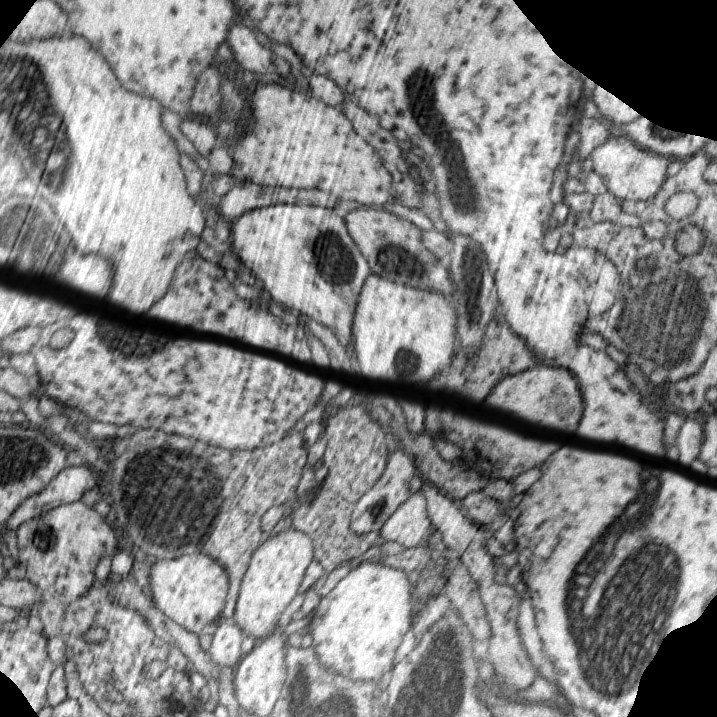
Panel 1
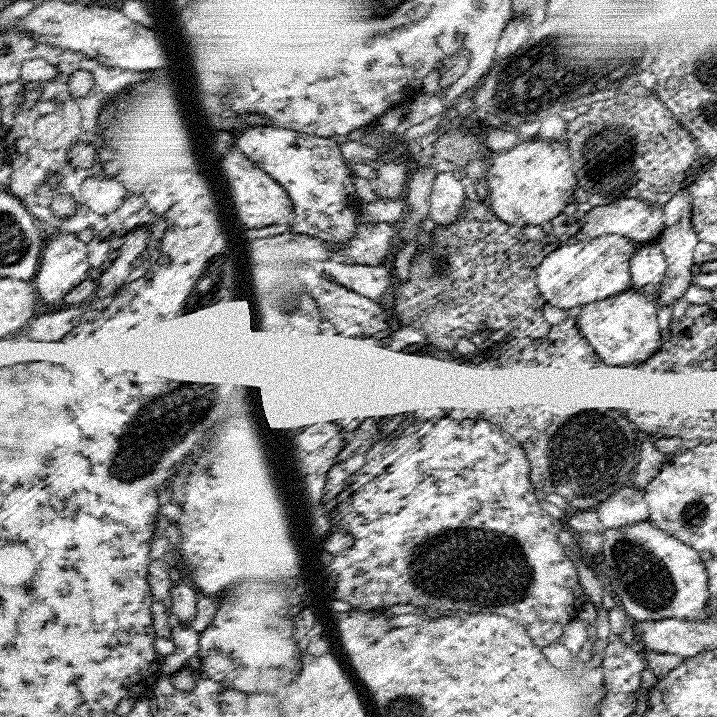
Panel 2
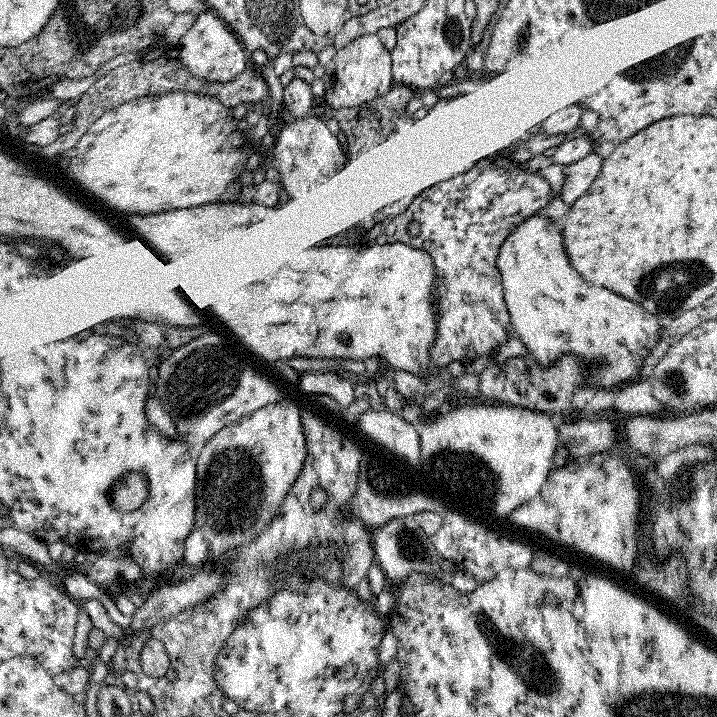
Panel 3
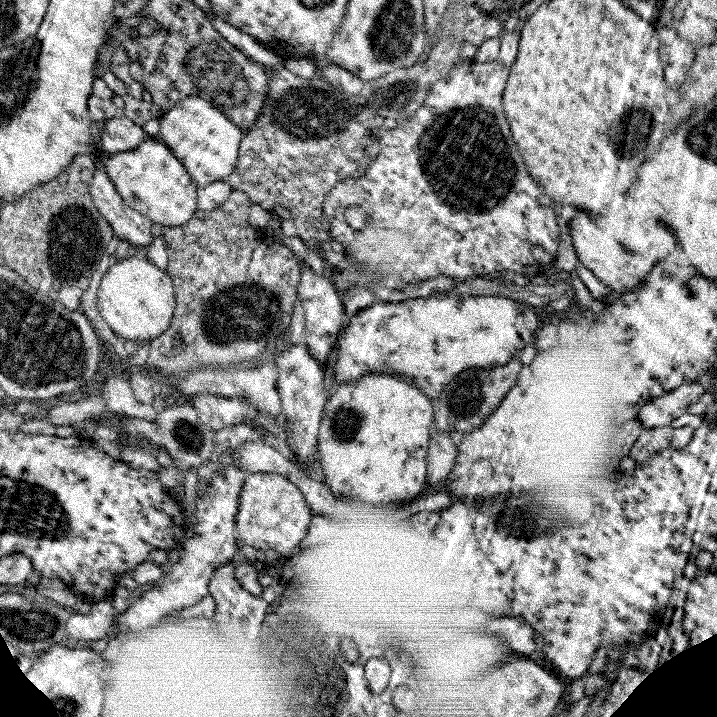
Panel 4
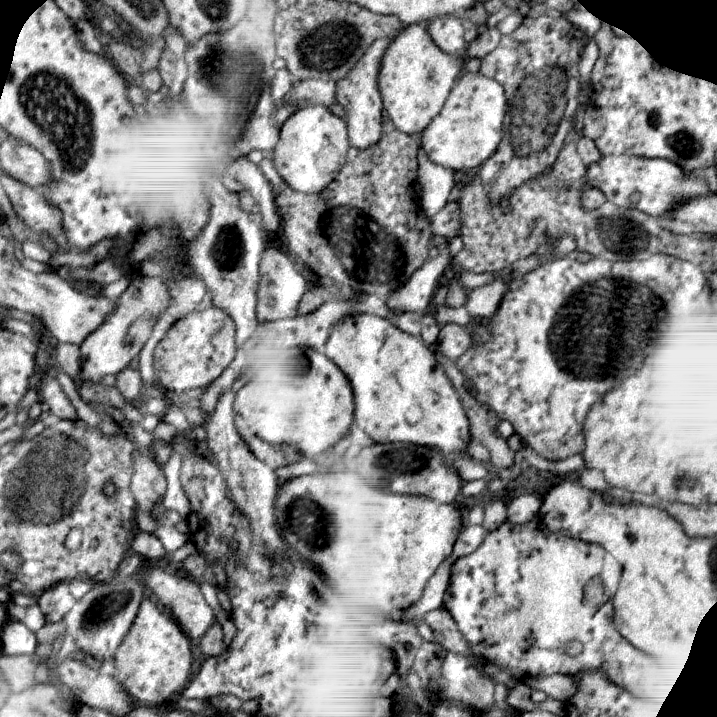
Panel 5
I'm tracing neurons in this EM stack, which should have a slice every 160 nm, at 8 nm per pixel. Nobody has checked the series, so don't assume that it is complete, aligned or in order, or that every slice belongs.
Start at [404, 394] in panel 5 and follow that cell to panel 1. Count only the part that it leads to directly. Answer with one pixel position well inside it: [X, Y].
[308, 260]

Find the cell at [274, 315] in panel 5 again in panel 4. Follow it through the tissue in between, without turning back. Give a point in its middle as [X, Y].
[215, 412]

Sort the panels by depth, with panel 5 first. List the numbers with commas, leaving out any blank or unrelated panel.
5, 4, 2, 1, 3

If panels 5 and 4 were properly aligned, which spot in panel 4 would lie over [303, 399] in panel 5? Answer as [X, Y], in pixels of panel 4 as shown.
[369, 435]

